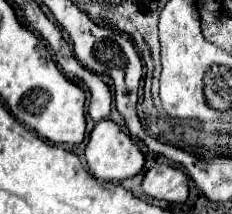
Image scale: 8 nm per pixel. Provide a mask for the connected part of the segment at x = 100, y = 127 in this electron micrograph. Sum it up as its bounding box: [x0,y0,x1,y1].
[84,119,144,181]

